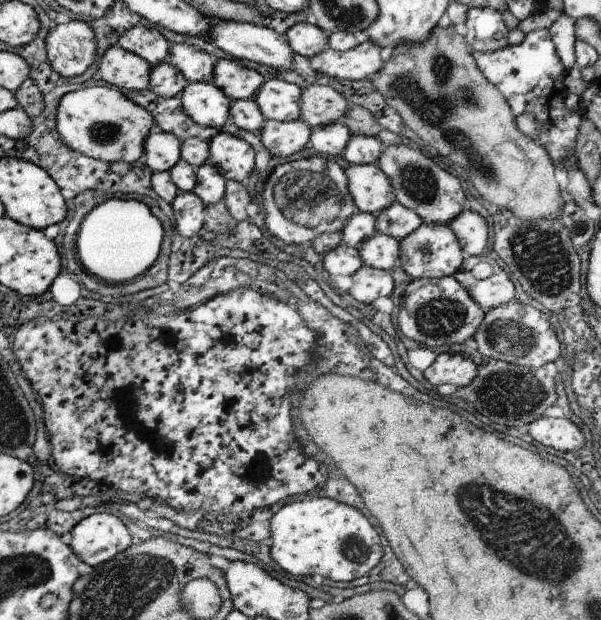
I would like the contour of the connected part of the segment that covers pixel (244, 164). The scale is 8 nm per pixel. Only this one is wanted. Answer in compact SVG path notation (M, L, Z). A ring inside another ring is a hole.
M226 132L210 138L207 164L212 164L225 181L242 183L254 170L254 150L246 142Z

